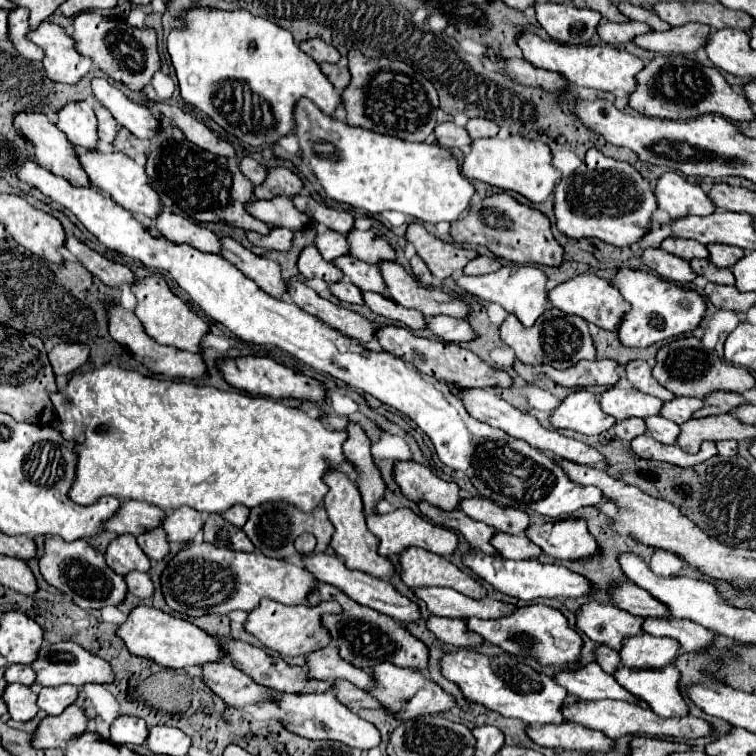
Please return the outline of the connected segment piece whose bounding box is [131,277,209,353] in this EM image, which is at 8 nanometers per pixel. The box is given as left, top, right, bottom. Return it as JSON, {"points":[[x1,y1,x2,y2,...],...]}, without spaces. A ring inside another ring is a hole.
{"points":[[147,277,141,283,135,283,131,287,131,291,137,297,135,315,143,323,145,331,155,341,159,341,161,345,167,345,167,347,181,349,181,351,191,351,191,353,201,353,203,351,201,341,209,333,207,323,201,317,197,317,177,295,171,293,171,289,167,287,165,279,161,279,161,277]]}

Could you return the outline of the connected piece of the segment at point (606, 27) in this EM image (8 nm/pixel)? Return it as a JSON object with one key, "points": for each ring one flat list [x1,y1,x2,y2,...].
{"points":[[601,21,597,27,599,37,603,39,603,43,607,45,625,45,631,43,637,35,647,35,653,29,645,23,637,23,637,21,629,21,629,23,611,23,611,21]]}

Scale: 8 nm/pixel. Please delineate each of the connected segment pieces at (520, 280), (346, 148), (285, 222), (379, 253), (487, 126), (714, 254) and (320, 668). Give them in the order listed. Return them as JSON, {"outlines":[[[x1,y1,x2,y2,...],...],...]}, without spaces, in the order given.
{"outlines":[[[513,265,513,267,501,267,495,273,479,275,479,277,467,277,461,275,455,279,455,283,465,289,467,293,489,301,489,303,499,303,507,313,515,313,515,317,521,321,523,327,531,327,535,319,549,307,547,301,547,289,545,289,547,277,543,275,541,269,531,267,531,265]],[[299,99,295,103,295,135,299,139,301,155,309,159,313,173,325,189,325,195,333,201,347,203,355,209,367,211,371,215,383,211,401,211,421,223,439,223,439,221,457,221,461,213,469,207,469,199,475,193,471,181,461,175,457,159,453,153,437,143,411,143,397,137,373,133,361,127,351,127,335,117,325,115,309,99]],[[273,197,267,201,255,199,245,203,245,209,257,217,259,221,267,223,267,225,275,225,275,227,287,227,291,231,303,229,309,223,309,217,301,211,297,211,291,203,289,197]],[[351,229,345,235,345,239,349,243,349,255,353,255,355,259,361,259,367,263,377,263,379,259,395,261,393,247,387,241,383,241,381,237,377,237,373,231]],[[483,117,469,119,467,125,465,125,465,129,469,131,471,139,477,139,477,137,495,137,497,131,499,131,499,127,495,123,491,123,491,121,483,119]],[[721,243,707,245,707,251,709,251,709,261,715,267,731,267,731,263,735,263,735,259,743,257,743,249,731,247,731,245,721,245]],[[335,643,331,647,325,647,323,651,315,651,315,655,309,655,307,665,309,665,309,675,315,679,325,679,325,681,345,679,363,691,371,691,375,687,375,679,367,671,357,669,355,665,341,659]]]}

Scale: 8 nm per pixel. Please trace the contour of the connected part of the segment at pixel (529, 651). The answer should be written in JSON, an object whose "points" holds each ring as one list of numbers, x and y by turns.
{"points":[[535,603,535,605,519,607,519,611,515,611,515,615,509,615,505,619,489,619,489,621,467,619,467,625,471,631,479,633,485,641,501,647,505,653,517,655,523,659,531,655,543,667,573,665,581,657,583,639,579,637,577,631,573,631,569,627,567,617,559,609,553,609,547,605]]}

